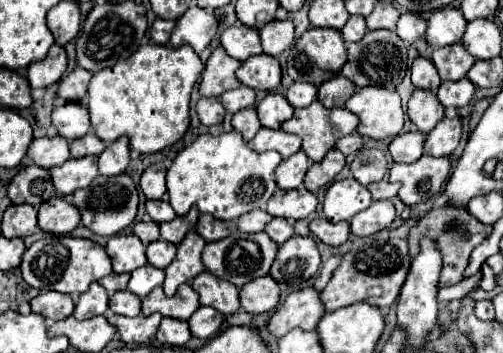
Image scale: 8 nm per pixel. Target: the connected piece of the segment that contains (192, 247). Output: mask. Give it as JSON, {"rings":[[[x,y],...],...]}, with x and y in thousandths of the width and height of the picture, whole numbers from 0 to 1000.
{"rings":[[[390,654],[370,660],[366,683],[354,694],[354,717],[350,717],[346,739],[326,762],[330,790],[326,790],[322,813],[334,841],[342,841],[342,830],[350,830],[354,807],[378,802],[394,773],[406,768],[406,745],[402,745],[406,694],[410,694],[410,683]]]}

